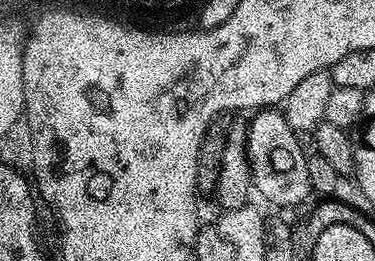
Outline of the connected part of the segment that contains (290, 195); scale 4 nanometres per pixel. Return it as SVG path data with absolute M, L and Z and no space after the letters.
M266 107L252 114L245 135L245 146L251 167L251 179L256 196L270 201L273 207L293 205L311 195L307 179L307 153L301 150L298 134L285 121L284 112Z

